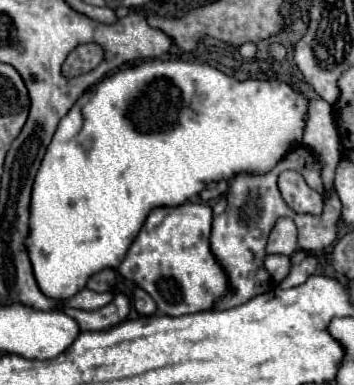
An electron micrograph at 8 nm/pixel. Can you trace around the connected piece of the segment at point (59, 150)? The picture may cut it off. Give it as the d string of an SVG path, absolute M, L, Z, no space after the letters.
M172 58L170 60L148 60L138 66L120 70L116 74L106 76L92 92L92 98L86 100L82 106L86 114L82 114L82 130L78 134L66 134L66 130L56 130L46 156L38 168L34 186L32 186L32 200L30 200L30 238L26 238L26 250L30 250L30 262L34 266L34 278L48 298L64 300L72 298L76 292L80 292L88 278L104 268L118 268L122 258L126 256L126 250L138 236L138 230L142 228L148 212L156 206L178 206L186 202L192 196L198 196L204 186L210 182L230 180L238 174L266 174L266 170L272 170L294 146L302 144L302 132L306 128L306 114L308 114L308 98L290 86L284 80L236 80L234 76L228 76L210 64L197 60L182 60Z

